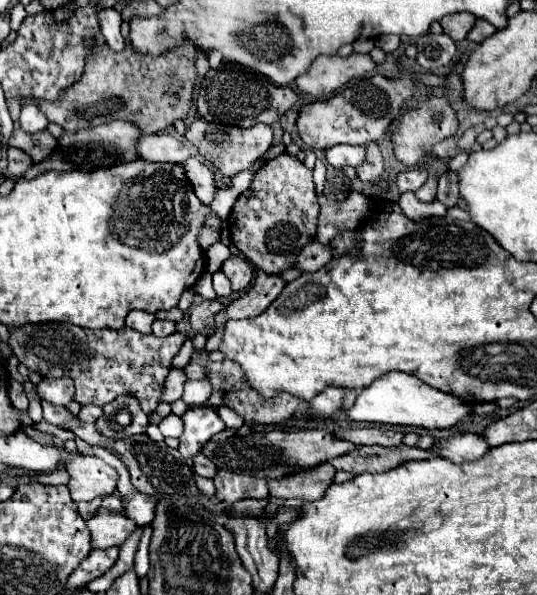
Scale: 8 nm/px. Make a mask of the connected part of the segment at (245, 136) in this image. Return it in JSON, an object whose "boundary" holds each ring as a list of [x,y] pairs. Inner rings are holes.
{"boundary":[[[195,119],[185,137],[197,147],[199,155],[217,167],[227,177],[233,177],[245,169],[249,169],[273,143],[273,131],[267,125],[255,125],[251,129],[239,129],[239,127],[219,127],[215,123],[203,123],[203,119]]]}

